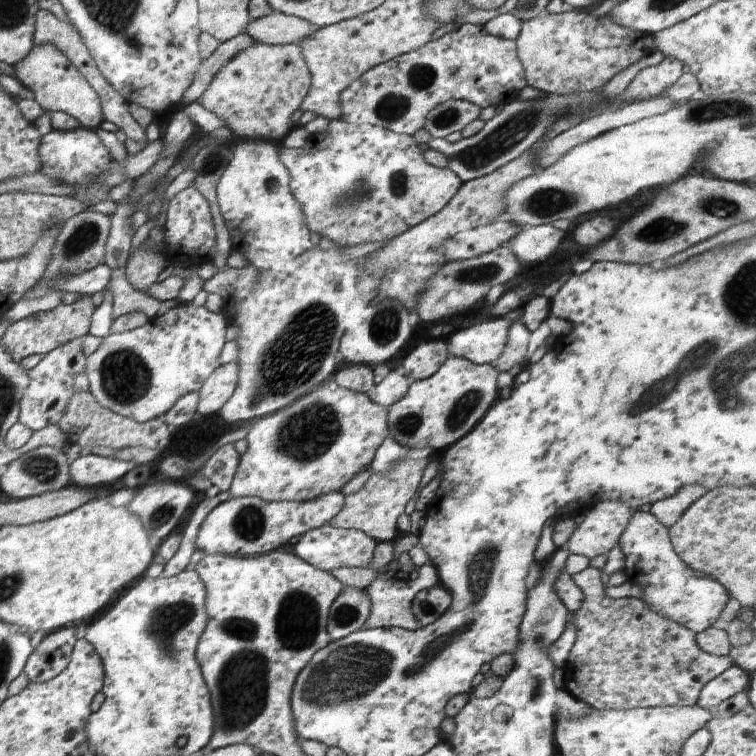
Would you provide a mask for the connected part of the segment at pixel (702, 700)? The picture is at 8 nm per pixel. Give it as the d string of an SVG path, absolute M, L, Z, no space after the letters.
M733 664L720 676L704 684L699 692L697 705L713 711L720 702L739 692L749 690L750 680L751 675L747 671Z

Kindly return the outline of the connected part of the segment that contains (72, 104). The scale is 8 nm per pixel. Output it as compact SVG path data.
M52 44L34 45L20 60L13 66L15 78L34 92L36 102L47 112L60 111L70 114L78 120L83 128L97 129L105 120L102 116L101 100L96 91L86 82L86 78L78 72L78 69Z

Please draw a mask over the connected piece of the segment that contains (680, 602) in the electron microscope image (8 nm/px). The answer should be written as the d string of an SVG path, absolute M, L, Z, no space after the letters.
M648 509L635 511L630 516L626 530L620 535L618 544L624 552L624 574L628 582L642 586L644 600L656 614L682 624L695 634L714 626L719 620L728 600L727 590L714 579L698 578L689 566L686 566L672 546L666 526L662 526Z

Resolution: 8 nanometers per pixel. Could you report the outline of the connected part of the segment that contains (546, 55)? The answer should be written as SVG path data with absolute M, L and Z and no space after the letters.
M573 9L558 14L544 12L532 20L524 20L515 41L527 86L560 96L602 89L624 68L656 51L653 34L620 26L609 13L595 16Z

